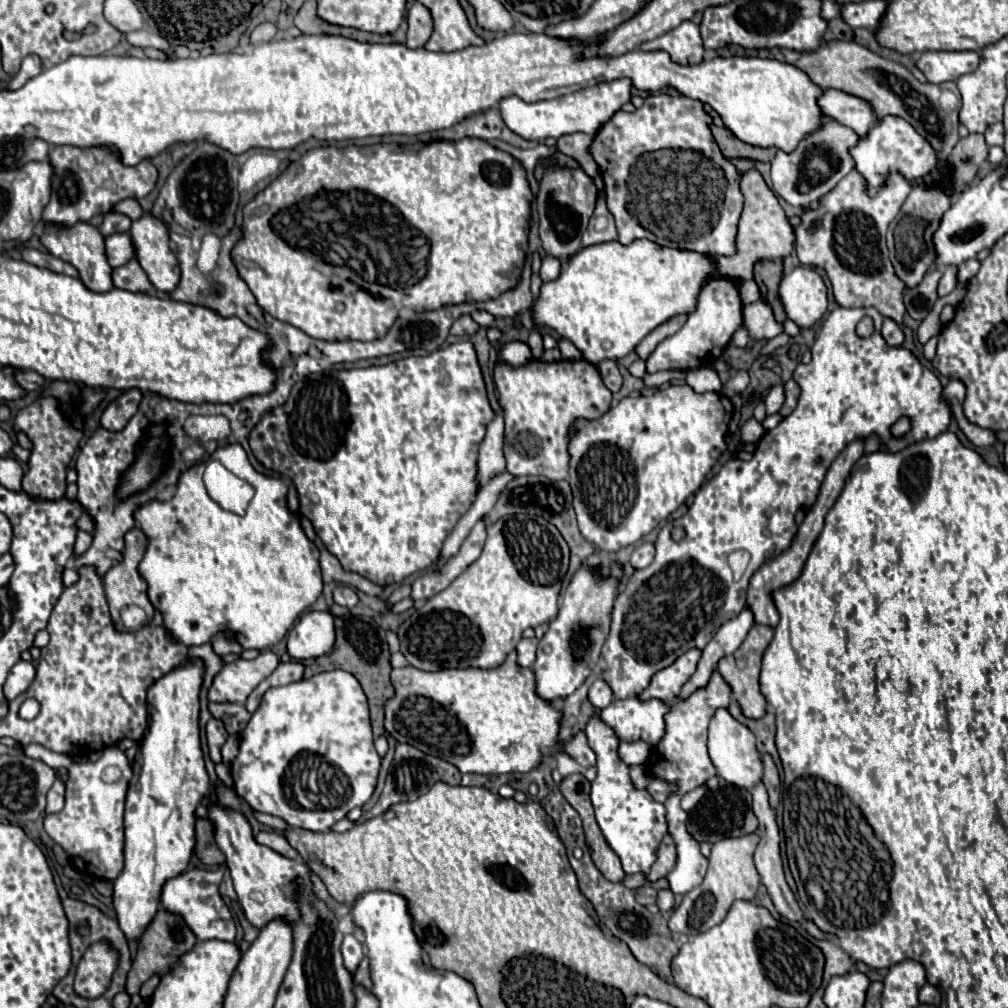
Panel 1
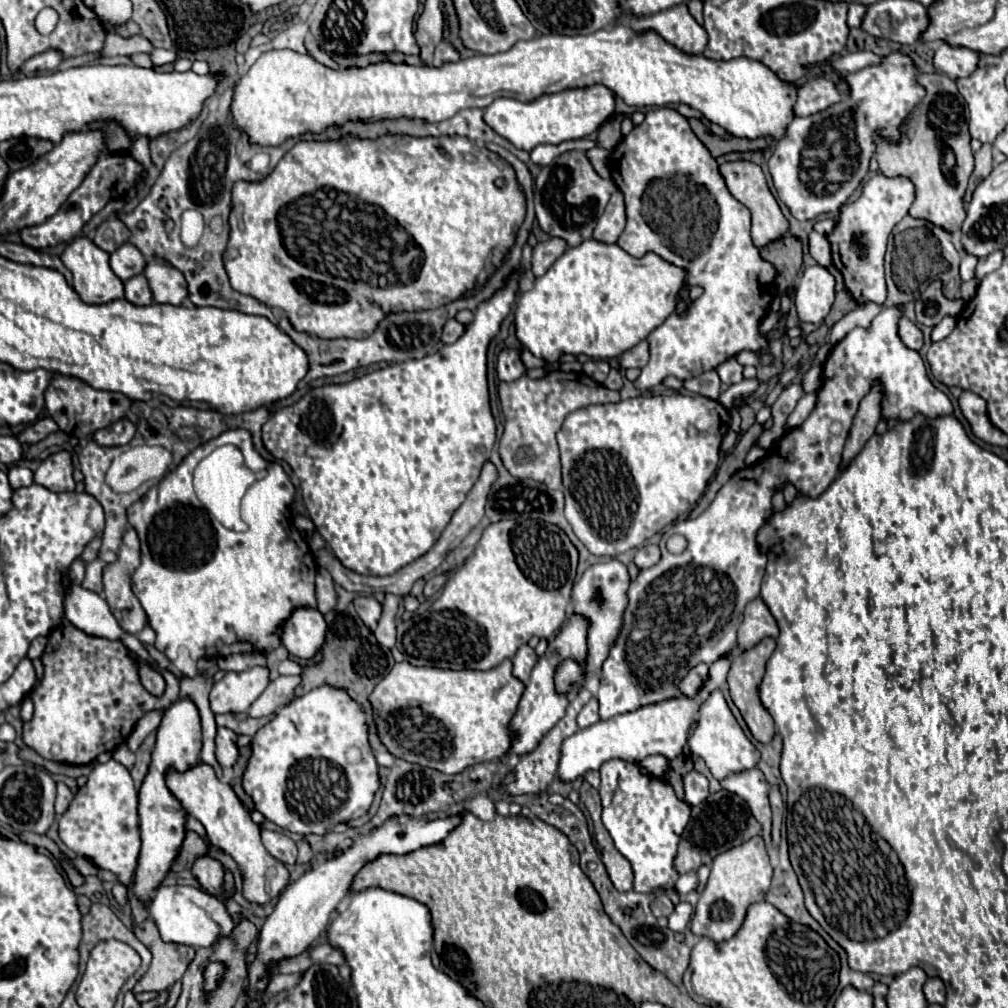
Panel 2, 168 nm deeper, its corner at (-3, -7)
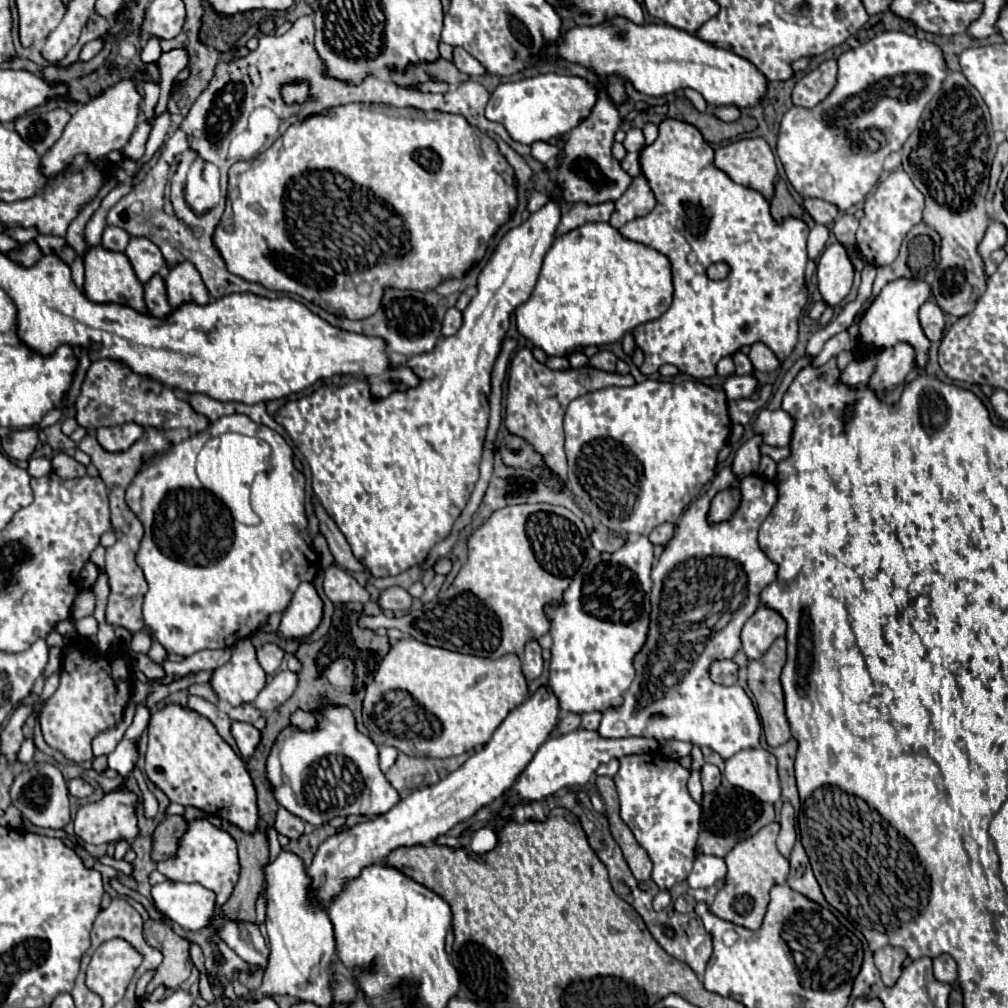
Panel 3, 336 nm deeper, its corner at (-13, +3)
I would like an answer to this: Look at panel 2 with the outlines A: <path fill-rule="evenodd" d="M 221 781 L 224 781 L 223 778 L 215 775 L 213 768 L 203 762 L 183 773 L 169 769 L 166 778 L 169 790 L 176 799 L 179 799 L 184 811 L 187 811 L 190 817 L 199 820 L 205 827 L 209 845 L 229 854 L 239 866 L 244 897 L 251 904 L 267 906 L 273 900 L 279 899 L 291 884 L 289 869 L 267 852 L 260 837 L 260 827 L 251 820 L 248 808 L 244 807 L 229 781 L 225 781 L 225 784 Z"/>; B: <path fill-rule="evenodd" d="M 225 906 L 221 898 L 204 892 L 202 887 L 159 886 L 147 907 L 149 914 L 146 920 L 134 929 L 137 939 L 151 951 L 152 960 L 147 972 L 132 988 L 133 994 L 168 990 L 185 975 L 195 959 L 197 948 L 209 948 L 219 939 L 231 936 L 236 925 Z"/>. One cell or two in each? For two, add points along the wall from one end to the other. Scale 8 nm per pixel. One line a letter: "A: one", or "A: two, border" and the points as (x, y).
A: one
B: two, border (149, 914), (155, 922), (159, 935), (165, 941), (185, 943), (196, 948)

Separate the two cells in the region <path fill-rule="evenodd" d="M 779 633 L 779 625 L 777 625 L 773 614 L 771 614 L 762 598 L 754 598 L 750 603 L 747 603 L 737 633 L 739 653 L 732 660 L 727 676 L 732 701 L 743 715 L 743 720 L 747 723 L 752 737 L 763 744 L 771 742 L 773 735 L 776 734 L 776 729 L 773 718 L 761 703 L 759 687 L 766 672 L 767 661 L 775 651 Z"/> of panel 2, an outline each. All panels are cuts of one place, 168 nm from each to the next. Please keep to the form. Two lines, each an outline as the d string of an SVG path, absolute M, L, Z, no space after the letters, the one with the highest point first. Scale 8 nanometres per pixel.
M760 597L754 598L746 604L744 617L737 633L739 651L753 648L760 640L766 637L777 639L779 625Z
M766 637L755 644L753 648L739 651L736 658L732 660L727 676L727 684L730 697L735 706L743 715L743 720L747 723L752 737L763 744L771 742L773 735L776 734L775 723L769 712L763 707L760 699L759 687L766 672L766 665L769 657L773 655L776 648L776 639Z

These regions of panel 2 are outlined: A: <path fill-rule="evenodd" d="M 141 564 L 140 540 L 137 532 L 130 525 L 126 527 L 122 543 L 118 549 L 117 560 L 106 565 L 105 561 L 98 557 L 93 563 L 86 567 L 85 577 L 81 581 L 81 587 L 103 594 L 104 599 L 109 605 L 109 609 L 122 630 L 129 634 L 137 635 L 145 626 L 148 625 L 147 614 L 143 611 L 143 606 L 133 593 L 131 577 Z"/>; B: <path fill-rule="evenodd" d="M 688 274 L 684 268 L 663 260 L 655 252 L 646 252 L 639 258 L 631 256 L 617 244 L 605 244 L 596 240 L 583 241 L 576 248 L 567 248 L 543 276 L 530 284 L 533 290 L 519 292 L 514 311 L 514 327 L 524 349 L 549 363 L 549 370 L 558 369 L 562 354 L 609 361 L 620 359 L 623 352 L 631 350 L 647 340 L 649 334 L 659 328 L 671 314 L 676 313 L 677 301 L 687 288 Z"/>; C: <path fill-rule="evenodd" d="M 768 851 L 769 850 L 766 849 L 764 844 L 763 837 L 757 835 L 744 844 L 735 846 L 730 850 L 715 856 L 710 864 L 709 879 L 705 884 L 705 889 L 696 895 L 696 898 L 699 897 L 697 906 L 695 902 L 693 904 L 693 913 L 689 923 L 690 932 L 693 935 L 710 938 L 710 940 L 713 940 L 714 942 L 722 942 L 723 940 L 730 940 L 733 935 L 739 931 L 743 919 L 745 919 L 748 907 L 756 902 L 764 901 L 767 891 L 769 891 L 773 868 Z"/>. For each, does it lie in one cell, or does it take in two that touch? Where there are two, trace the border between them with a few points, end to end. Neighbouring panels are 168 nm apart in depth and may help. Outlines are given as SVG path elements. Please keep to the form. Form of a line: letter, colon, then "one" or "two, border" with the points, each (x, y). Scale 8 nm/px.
A: two, border (105, 564), (101, 570), (103, 593)
B: one
C: one

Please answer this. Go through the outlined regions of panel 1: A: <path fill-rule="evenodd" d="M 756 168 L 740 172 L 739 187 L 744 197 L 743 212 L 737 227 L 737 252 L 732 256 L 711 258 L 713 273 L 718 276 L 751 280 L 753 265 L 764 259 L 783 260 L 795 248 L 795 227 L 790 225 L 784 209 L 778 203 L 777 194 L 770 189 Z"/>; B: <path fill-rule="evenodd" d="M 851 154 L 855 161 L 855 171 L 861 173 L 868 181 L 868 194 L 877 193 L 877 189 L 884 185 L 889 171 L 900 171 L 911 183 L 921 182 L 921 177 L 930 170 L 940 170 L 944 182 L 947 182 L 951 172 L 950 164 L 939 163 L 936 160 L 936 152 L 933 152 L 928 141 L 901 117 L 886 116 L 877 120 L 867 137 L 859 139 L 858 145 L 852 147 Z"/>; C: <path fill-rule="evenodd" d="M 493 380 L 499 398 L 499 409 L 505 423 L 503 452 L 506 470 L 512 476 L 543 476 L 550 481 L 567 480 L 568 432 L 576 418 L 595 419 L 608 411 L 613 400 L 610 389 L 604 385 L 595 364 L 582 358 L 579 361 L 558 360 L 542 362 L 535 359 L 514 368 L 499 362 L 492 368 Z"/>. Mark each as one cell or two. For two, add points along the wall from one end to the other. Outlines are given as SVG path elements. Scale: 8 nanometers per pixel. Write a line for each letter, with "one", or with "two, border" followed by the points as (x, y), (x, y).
A: one
B: one
C: one

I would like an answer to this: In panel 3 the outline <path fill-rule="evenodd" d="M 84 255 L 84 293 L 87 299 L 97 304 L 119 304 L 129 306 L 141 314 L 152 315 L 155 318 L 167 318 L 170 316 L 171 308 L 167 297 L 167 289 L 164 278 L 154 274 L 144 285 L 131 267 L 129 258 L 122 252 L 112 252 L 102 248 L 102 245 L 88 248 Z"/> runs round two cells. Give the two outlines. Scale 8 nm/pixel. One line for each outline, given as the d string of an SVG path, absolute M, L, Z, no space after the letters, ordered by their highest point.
M102 245L88 248L84 255L84 293L87 299L97 304L129 306L141 314L150 315L144 299L144 284L137 278L129 258L122 252L112 252Z
M154 274L144 285L144 299L150 315L155 318L167 318L174 309L171 308L167 297L164 278L159 274Z

